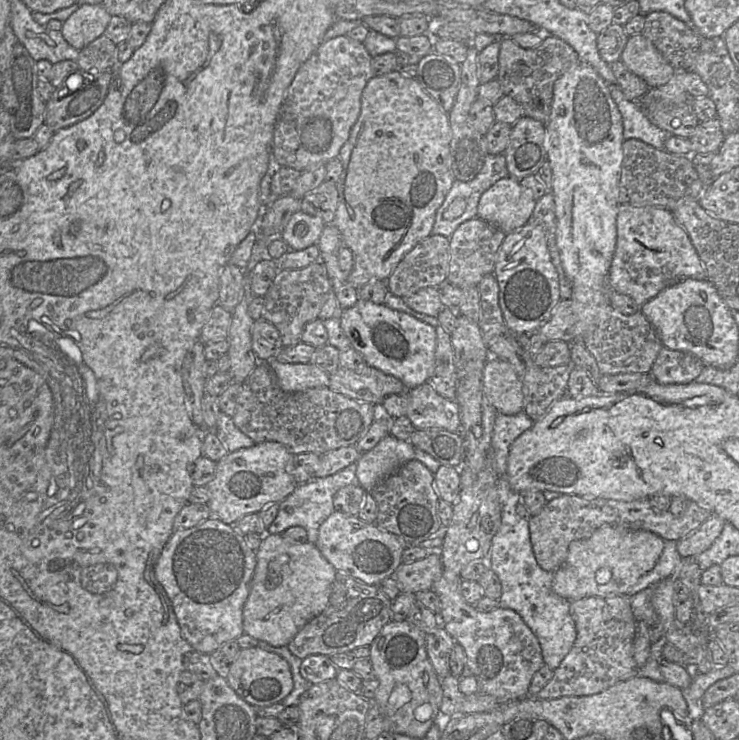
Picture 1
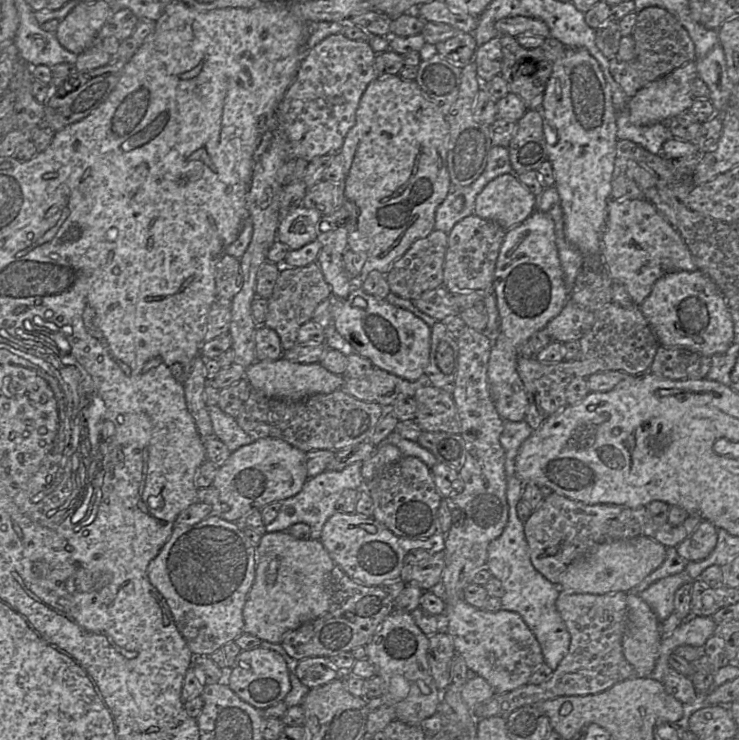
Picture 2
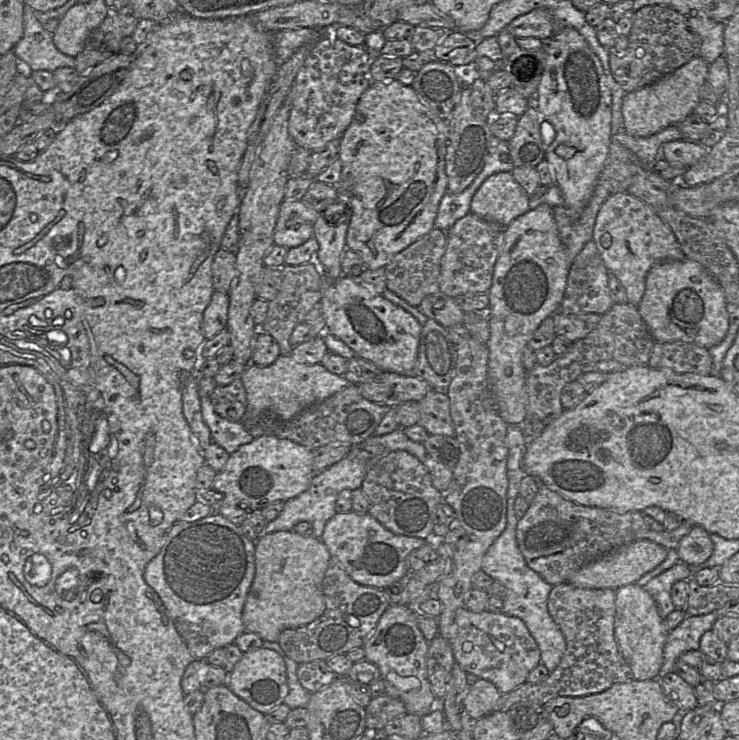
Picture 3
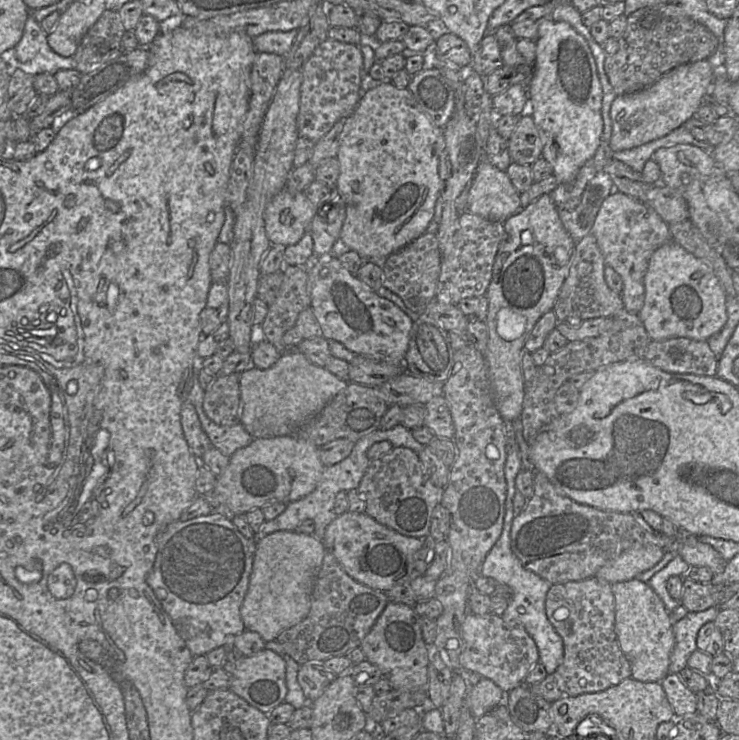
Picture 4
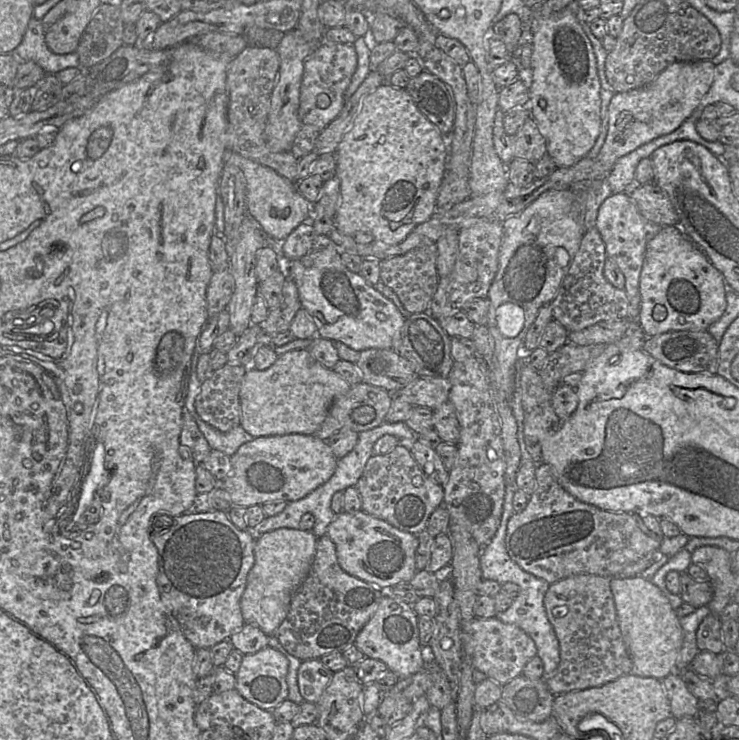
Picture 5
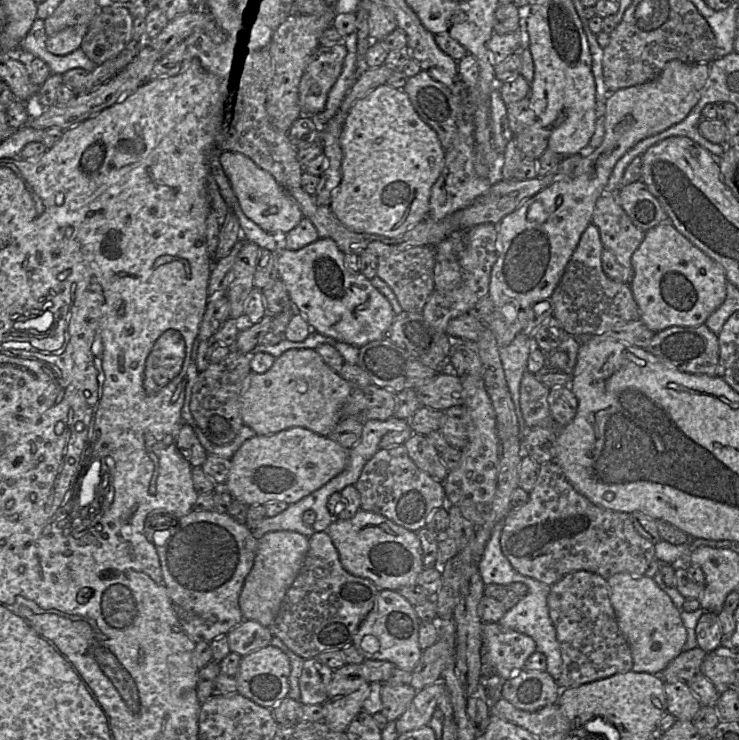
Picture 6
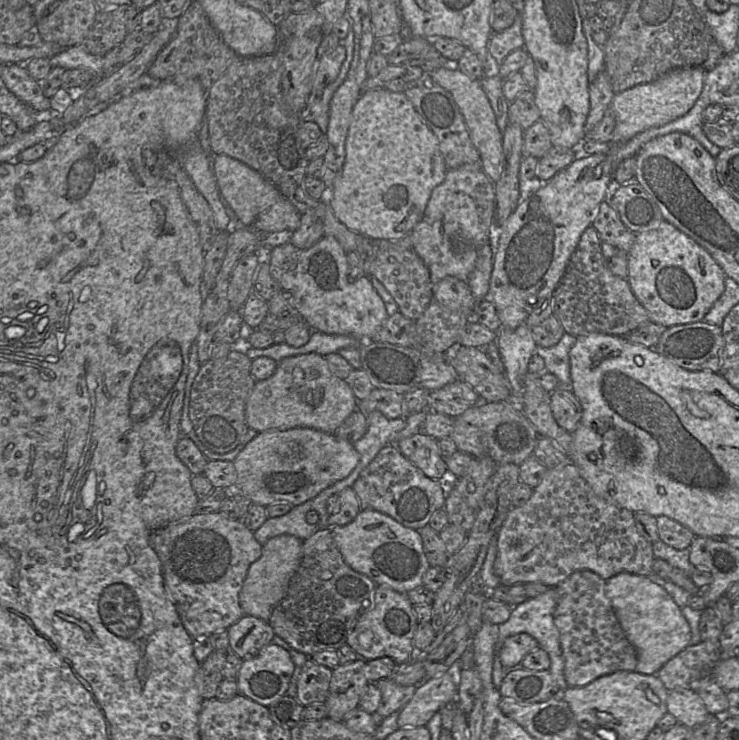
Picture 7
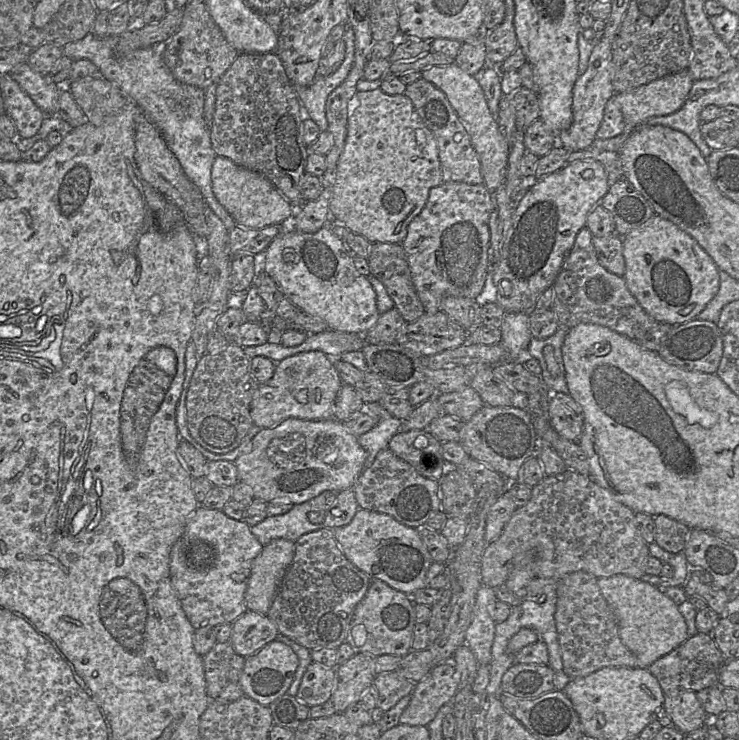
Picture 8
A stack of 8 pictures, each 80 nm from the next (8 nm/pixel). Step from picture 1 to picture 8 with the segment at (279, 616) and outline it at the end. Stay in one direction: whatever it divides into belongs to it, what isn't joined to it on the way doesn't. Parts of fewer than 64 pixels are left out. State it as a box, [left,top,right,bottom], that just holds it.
[244,538,295,615]

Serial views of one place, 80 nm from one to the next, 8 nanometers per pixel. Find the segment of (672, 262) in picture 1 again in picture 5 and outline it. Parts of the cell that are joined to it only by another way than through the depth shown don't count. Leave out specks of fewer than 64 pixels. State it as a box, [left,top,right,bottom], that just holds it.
[595,193,661,320]

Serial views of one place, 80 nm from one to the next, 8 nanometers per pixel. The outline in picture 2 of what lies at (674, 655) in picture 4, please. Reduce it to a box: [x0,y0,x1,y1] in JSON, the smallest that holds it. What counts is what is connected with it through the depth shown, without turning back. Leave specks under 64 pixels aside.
[647,616,716,682]

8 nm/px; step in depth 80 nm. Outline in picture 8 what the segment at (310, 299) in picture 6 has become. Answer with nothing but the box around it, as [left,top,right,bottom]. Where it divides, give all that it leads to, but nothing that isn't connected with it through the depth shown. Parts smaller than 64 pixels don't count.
[261,225,380,334]

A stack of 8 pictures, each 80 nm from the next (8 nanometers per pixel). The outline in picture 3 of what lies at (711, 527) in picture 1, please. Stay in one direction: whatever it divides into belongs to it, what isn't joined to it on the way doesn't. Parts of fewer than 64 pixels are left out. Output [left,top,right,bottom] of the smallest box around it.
[676,526,714,567]

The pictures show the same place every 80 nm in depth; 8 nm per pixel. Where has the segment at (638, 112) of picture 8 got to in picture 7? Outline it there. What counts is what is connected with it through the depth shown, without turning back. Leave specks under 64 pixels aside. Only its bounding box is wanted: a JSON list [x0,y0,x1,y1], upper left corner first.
[610,66,706,145]

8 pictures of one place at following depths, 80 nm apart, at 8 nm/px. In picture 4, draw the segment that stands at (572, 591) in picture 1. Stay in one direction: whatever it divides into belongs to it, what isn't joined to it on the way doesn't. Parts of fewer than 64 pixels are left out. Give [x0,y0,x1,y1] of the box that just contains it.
[595,545,665,584]

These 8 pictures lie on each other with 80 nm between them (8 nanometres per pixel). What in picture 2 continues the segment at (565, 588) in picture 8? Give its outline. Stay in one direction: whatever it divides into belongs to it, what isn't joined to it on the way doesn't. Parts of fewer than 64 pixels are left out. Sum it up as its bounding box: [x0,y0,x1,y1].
[473,590,635,719]

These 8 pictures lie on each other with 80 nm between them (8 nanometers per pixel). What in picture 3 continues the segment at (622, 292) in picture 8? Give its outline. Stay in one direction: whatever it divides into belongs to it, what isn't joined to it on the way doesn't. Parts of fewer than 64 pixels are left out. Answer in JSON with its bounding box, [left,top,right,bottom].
[557,240,615,314]

